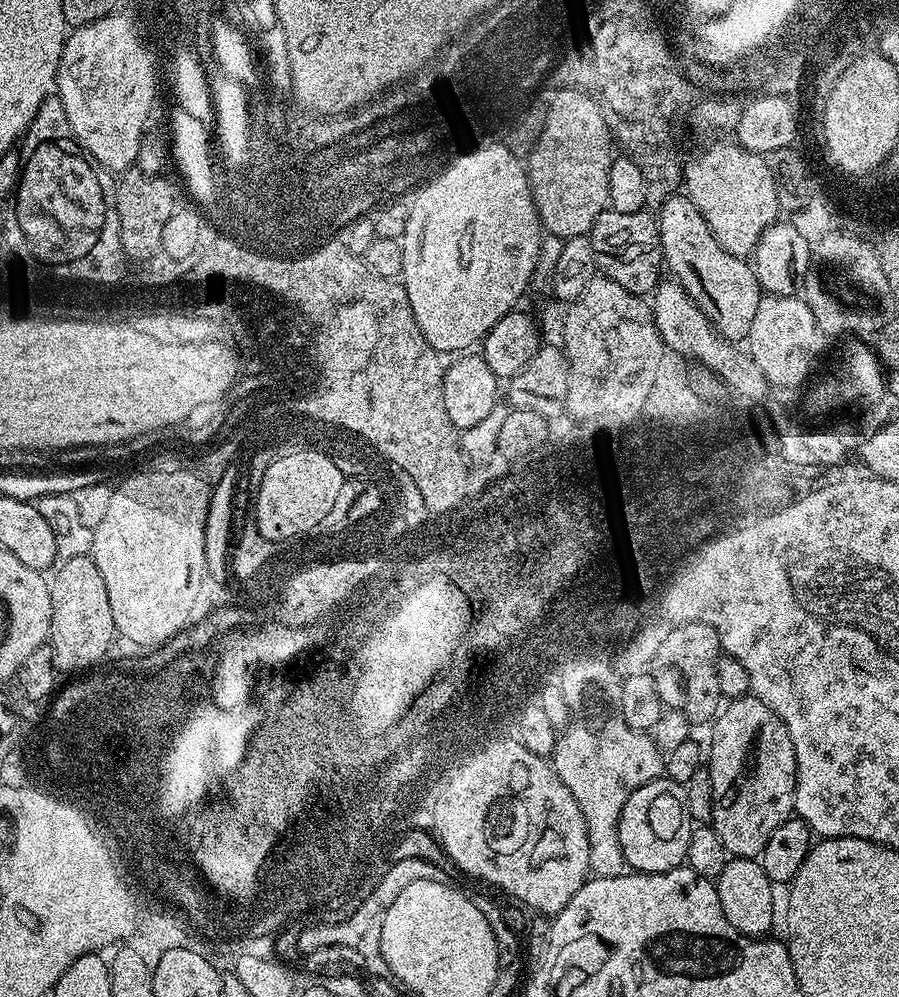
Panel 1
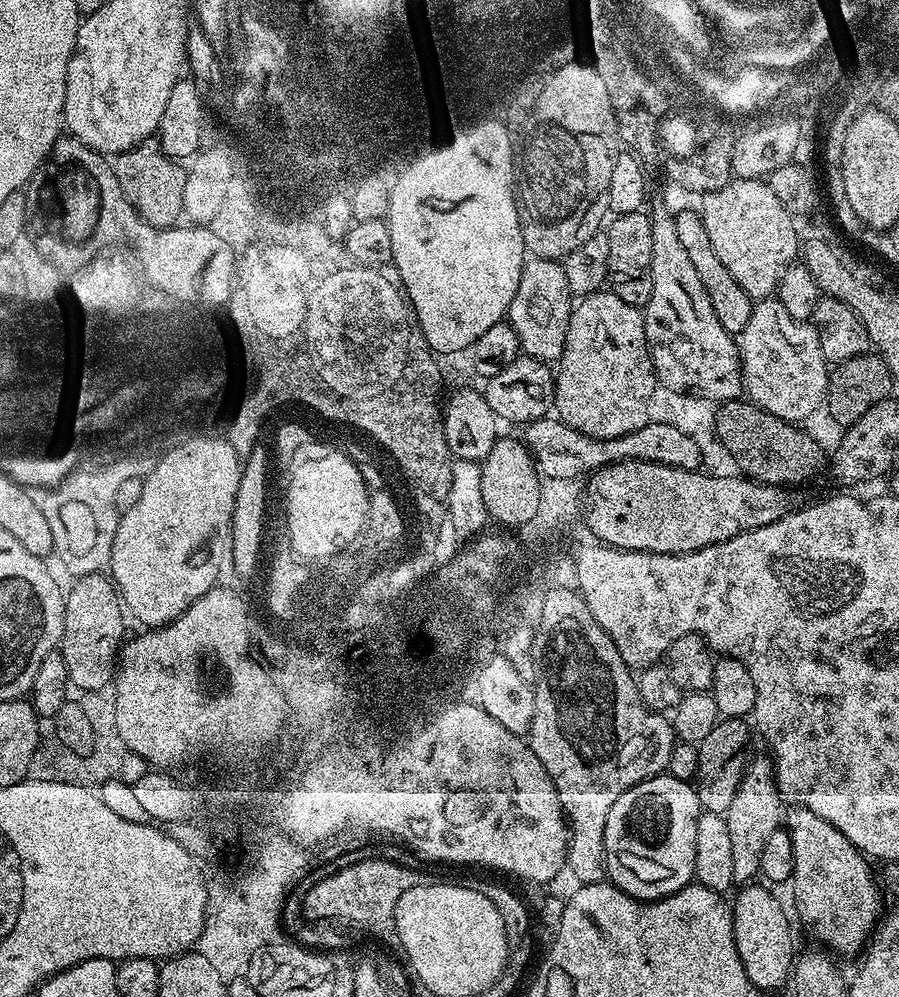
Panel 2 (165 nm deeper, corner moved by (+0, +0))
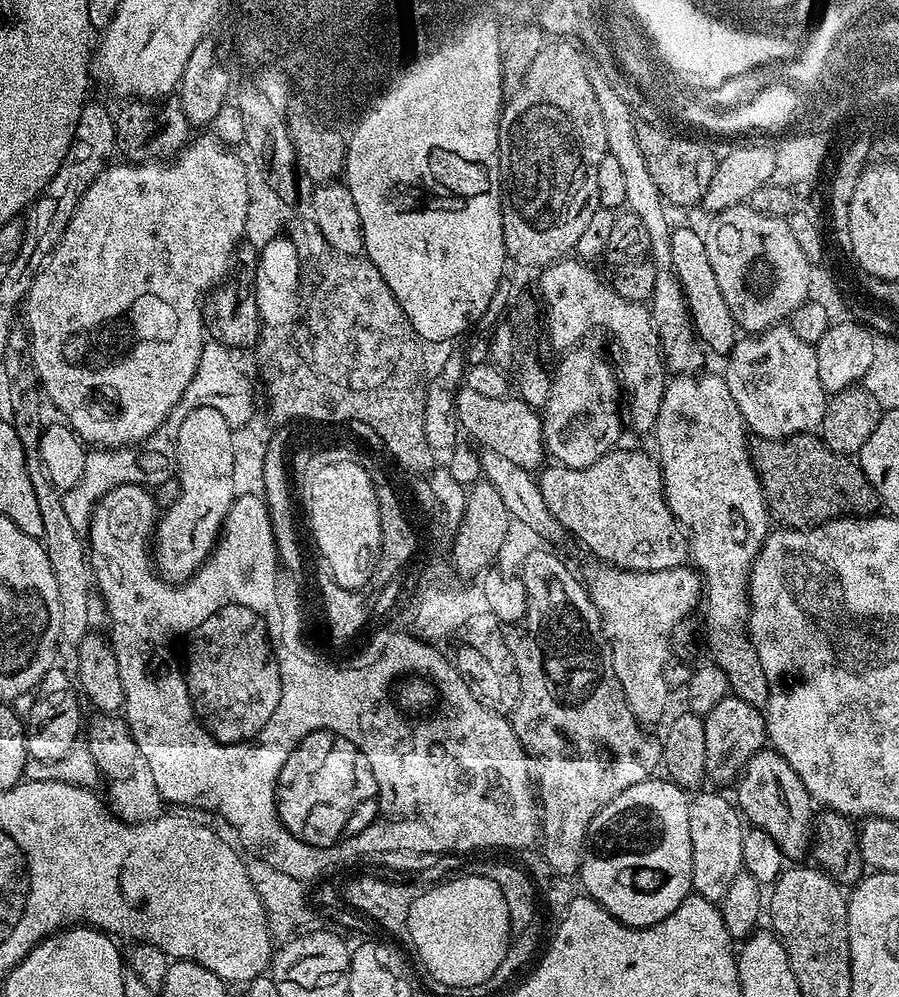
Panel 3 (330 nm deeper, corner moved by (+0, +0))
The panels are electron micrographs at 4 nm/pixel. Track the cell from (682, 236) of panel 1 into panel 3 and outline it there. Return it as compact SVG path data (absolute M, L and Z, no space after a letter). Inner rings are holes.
M692 228L671 229L670 252L672 254L672 269L675 277L680 281L684 291L684 300L688 304L692 318L692 327L699 337L699 343L709 353L717 352L720 358L727 357L738 339L738 329L734 314L730 314L730 306L722 296L722 289L718 286L718 278L714 278L714 269L710 266L710 254L706 254L706 239Z

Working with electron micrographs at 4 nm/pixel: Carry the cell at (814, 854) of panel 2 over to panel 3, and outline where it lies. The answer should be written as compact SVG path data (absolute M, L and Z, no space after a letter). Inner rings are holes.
M765 750L754 754L735 781L735 803L742 813L743 819L751 827L766 830L774 842L778 842L778 850L789 861L800 862L803 856L807 857L812 842L812 826L814 823L814 801L812 795L802 786L802 778L794 774L794 769L786 758L777 752Z

